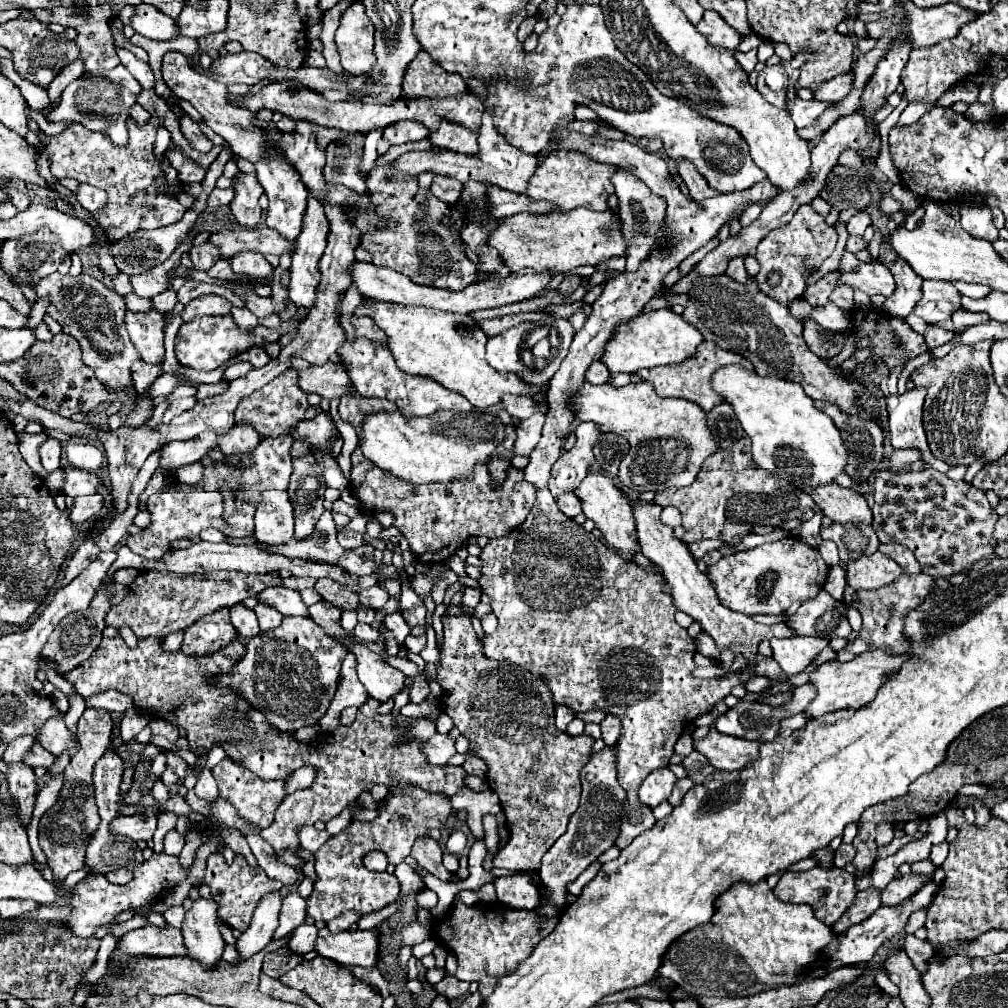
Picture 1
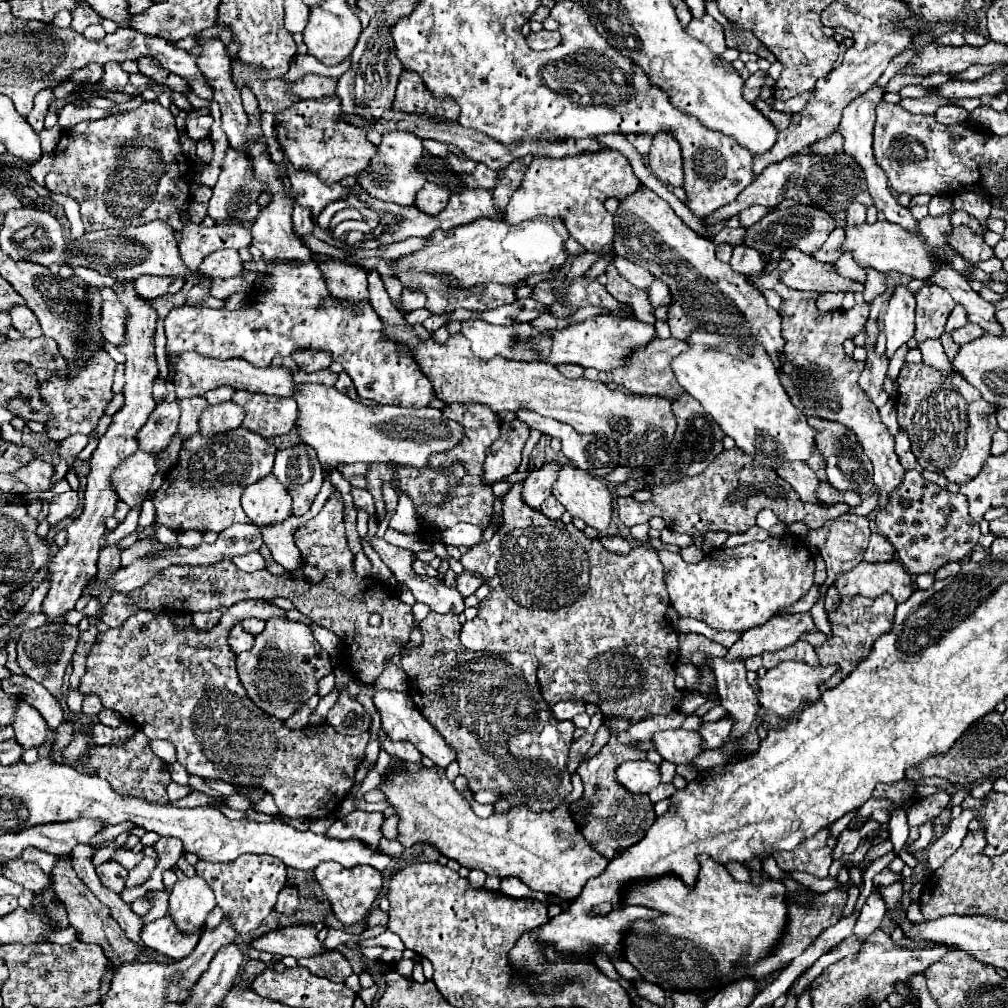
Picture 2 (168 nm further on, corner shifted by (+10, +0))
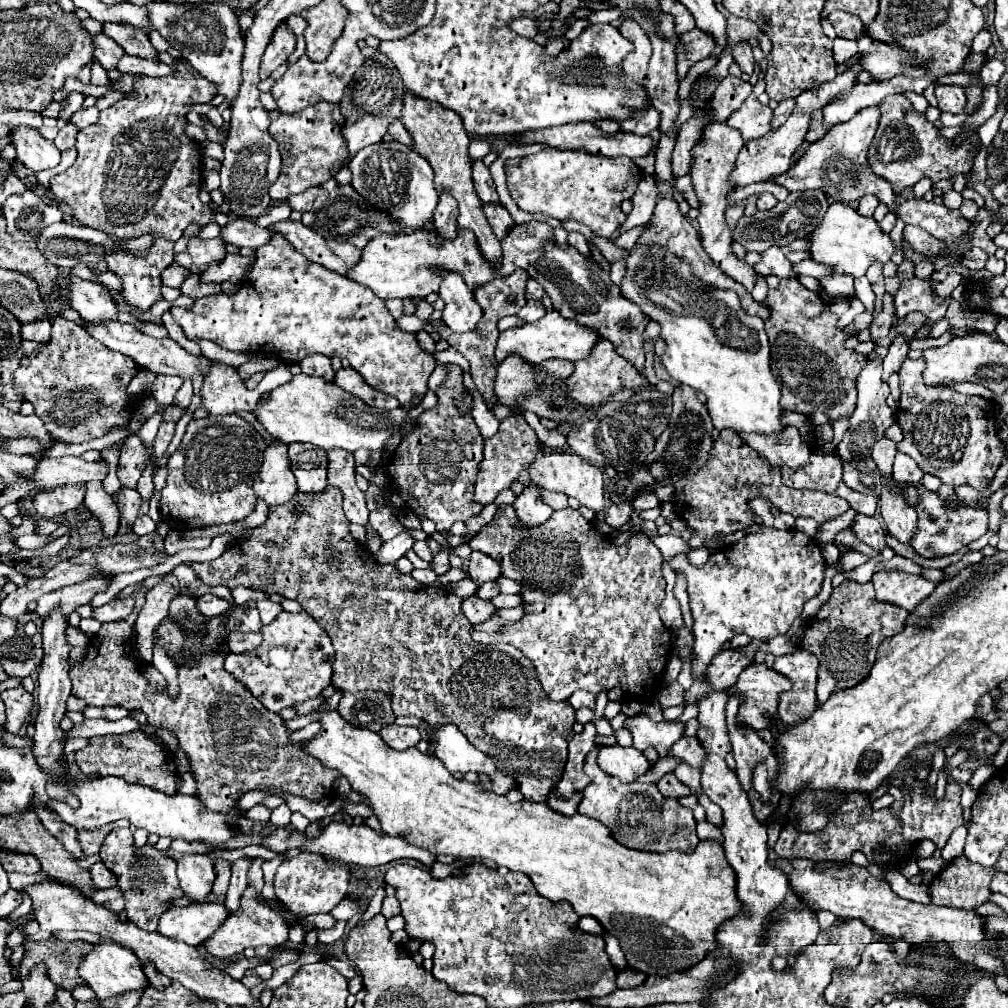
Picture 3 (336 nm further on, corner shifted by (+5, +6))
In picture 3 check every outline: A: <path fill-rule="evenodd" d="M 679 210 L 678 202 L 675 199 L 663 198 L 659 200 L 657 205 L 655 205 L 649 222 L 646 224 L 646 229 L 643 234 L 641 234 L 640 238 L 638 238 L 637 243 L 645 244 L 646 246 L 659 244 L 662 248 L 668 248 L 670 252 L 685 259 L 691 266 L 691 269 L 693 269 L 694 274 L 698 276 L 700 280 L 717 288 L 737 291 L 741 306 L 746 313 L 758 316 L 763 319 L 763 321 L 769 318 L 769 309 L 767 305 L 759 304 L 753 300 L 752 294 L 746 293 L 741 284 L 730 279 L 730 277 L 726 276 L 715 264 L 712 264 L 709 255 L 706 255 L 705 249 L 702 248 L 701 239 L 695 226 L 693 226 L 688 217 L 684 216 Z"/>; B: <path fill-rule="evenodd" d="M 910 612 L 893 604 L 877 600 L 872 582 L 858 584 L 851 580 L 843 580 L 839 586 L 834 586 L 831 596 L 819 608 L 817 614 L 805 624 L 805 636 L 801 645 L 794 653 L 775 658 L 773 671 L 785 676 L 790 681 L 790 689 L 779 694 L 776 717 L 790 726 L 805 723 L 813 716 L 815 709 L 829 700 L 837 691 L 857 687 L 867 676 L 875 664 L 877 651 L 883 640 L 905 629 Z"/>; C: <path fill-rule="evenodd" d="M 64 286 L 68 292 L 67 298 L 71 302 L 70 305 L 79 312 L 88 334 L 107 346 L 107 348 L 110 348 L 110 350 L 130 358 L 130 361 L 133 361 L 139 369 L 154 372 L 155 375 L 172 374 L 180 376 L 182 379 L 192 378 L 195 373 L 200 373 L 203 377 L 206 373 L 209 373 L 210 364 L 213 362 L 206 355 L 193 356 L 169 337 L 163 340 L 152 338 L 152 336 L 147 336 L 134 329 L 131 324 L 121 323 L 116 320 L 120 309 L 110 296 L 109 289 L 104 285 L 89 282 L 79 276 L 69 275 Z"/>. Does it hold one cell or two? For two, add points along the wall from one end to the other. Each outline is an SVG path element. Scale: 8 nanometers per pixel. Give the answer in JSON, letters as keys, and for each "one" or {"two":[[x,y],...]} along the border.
{"A":"one","B":{"two":[[800,647],[809,651],[818,661],[815,682],[815,702],[818,705]]},"C":{"two":[[115,319],[99,320],[83,320]]}}

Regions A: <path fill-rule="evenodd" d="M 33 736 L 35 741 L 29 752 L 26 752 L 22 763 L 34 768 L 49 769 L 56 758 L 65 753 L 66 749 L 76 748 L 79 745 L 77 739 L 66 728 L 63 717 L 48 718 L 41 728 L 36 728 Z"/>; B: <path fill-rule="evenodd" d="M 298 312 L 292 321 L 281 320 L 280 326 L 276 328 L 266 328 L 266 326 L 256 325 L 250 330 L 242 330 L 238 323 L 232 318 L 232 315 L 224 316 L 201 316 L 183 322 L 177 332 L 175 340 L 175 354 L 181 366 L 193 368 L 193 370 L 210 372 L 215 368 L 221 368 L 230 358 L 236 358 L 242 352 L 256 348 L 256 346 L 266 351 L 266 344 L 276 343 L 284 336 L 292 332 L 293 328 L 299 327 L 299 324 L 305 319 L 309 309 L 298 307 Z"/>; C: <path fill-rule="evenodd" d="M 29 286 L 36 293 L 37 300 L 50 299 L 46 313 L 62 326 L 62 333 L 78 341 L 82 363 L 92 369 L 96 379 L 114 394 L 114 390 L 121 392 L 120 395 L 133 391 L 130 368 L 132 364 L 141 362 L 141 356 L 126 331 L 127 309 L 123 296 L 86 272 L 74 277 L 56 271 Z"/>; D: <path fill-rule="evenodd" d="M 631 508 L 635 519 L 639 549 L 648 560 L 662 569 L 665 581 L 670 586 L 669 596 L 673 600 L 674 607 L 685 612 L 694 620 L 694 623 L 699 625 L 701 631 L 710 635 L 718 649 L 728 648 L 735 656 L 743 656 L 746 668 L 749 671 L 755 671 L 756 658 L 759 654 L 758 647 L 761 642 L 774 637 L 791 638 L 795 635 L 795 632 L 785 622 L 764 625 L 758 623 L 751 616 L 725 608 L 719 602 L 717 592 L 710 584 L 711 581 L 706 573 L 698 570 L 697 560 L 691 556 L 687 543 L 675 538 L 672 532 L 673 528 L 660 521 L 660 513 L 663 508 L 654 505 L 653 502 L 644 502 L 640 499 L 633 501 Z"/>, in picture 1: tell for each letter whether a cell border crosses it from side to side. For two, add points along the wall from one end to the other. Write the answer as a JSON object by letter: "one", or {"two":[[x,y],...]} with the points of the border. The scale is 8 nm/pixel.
{"A":{"two":[[35,741],[46,749],[56,757]]},"B":"one","C":"one","D":"one"}

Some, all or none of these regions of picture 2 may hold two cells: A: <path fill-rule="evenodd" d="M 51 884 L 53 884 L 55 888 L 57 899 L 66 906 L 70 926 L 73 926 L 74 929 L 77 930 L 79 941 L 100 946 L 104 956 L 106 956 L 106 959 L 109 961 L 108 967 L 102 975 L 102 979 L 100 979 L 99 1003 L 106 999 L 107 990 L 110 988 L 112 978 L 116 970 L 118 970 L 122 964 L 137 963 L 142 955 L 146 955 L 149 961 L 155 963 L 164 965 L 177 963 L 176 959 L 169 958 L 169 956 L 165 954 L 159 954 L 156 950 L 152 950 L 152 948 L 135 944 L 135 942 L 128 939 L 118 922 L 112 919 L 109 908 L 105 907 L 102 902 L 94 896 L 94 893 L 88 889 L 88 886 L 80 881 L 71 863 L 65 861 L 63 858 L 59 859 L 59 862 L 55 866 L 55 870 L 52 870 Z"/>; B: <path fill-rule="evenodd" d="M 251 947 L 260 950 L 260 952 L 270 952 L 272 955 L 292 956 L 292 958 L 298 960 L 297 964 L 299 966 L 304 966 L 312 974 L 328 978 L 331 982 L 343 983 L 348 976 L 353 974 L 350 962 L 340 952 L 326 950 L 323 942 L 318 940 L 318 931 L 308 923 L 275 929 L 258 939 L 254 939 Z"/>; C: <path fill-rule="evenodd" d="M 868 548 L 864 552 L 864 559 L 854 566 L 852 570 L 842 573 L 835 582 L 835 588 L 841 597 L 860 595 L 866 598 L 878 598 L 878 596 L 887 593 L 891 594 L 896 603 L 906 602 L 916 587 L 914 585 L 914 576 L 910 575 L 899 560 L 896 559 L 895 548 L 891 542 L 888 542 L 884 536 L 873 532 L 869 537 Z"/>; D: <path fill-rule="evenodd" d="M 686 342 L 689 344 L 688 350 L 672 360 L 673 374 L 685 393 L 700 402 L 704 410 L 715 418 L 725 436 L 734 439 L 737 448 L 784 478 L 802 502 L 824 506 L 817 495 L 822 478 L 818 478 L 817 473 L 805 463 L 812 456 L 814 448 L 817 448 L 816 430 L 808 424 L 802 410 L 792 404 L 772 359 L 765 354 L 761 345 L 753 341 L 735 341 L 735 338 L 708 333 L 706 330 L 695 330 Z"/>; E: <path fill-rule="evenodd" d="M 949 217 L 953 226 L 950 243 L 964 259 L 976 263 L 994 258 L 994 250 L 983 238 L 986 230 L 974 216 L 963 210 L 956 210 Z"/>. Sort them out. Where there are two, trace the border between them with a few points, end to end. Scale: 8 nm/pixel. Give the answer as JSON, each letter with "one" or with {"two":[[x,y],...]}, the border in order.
{"A":"one","B":{"two":[[329,951],[316,957],[303,957],[298,960]]},"C":{"two":[[895,559],[886,561],[863,560]]},"D":{"two":[[804,463],[795,460],[781,464],[774,470]]},"E":{"two":[[953,227],[966,225],[982,234]]}}

